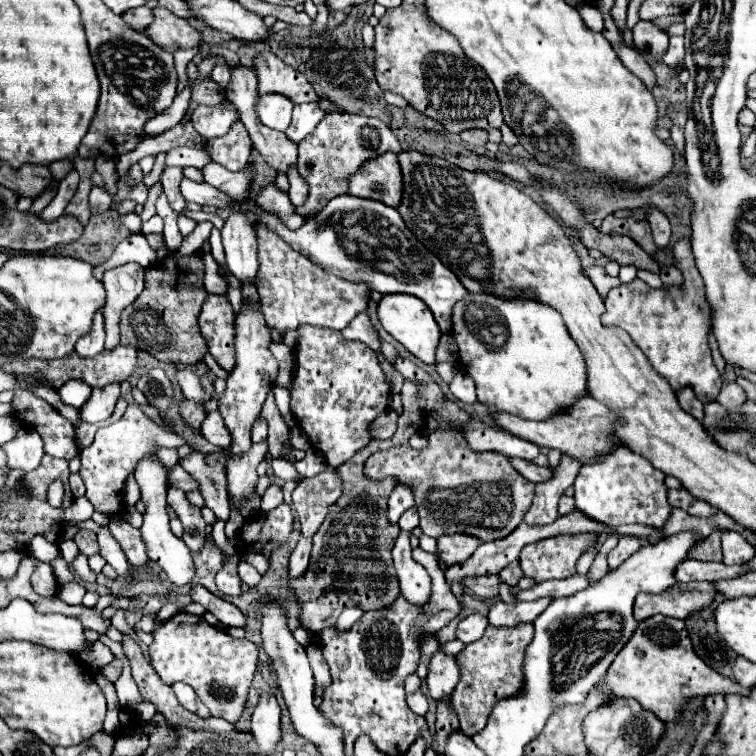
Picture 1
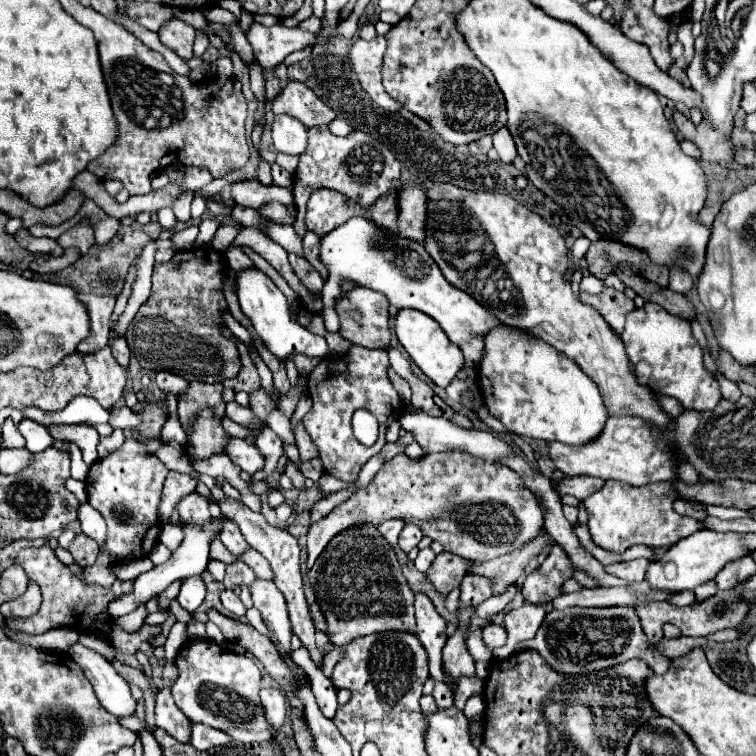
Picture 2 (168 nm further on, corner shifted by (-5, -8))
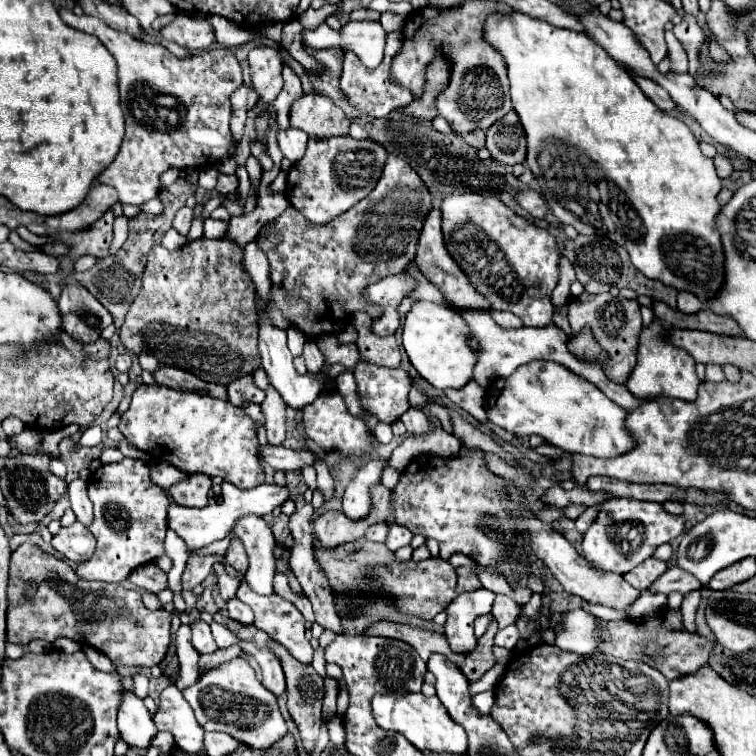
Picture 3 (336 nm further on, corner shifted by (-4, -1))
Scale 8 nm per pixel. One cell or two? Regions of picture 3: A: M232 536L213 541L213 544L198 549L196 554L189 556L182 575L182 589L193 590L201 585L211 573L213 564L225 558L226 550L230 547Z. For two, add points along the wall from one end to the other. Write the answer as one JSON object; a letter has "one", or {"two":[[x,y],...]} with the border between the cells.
{"A":{"two":[[196,554],[217,555],[221,559]]}}

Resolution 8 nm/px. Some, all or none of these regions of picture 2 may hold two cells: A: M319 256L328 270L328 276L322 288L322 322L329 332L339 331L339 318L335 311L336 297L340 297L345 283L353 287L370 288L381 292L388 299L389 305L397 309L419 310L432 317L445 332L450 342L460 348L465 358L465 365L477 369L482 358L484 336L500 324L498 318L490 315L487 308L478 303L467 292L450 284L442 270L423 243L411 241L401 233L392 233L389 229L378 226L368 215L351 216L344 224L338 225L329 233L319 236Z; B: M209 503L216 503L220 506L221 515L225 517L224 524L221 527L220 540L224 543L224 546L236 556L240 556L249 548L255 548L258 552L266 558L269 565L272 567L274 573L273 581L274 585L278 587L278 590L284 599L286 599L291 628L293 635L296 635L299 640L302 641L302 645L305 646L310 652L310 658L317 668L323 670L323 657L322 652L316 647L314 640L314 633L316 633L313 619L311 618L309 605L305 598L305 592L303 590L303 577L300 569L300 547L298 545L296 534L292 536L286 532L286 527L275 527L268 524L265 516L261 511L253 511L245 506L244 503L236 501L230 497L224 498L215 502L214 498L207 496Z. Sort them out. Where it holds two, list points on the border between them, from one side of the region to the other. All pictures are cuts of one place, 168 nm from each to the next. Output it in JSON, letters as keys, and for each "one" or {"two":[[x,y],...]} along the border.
{"A":"one","B":{"two":[[225,518],[228,517],[237,525],[243,539],[251,547]]}}

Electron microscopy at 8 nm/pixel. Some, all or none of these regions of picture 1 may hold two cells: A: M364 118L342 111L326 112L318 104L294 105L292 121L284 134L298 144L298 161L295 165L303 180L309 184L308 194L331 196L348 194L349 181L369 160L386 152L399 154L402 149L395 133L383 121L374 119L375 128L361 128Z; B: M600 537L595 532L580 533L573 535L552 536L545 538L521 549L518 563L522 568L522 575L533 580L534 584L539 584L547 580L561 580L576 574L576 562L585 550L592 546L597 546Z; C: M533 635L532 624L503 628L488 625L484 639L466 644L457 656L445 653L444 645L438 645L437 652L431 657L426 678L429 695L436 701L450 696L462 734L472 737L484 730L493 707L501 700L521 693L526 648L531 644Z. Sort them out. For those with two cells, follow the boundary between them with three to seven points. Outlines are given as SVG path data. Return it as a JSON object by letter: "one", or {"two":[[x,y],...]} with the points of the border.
{"A":{"two":[[328,113],[313,128],[298,144]]},"B":"one","C":{"two":[[456,656],[455,659],[459,665],[460,676],[450,695]]}}

